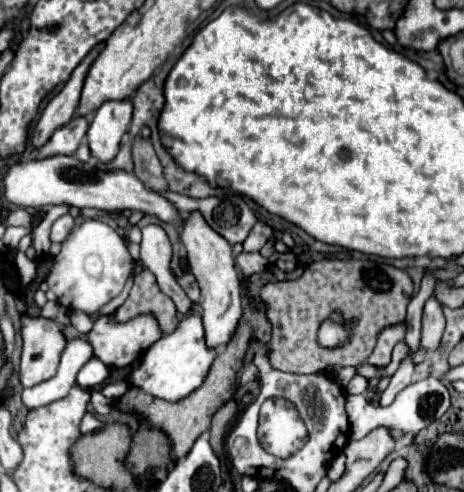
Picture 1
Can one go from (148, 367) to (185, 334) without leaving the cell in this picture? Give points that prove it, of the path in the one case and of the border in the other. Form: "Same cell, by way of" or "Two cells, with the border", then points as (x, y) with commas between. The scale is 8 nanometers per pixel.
Same cell, by way of (149, 365)

